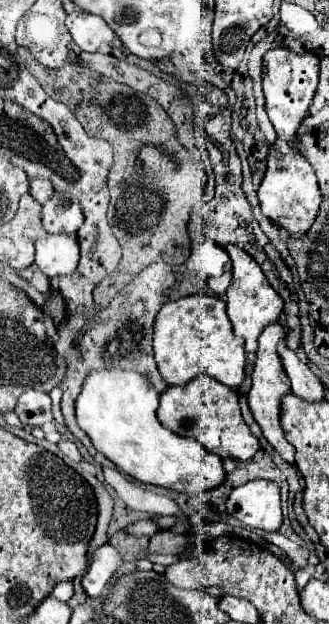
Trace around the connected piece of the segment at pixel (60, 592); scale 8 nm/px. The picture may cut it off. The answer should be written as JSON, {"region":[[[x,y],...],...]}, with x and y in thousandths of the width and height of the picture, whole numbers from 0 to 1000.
{"region":[[[198,929],[198,933],[179,933],[167,942],[161,942],[161,949],[155,949],[173,962],[185,962],[185,965],[204,965],[216,955],[222,955],[222,933],[216,929]]]}

